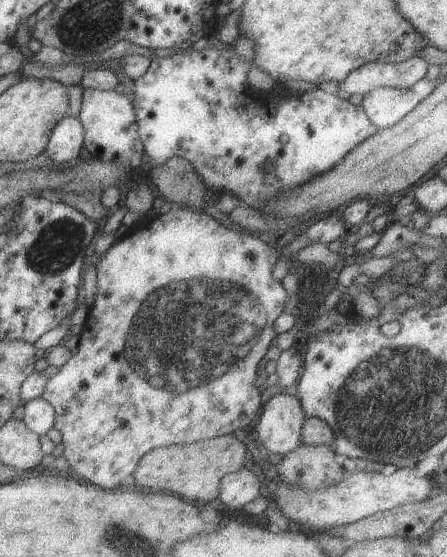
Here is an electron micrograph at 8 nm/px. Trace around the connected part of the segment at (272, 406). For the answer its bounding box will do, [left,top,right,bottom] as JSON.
[255,389,306,454]

